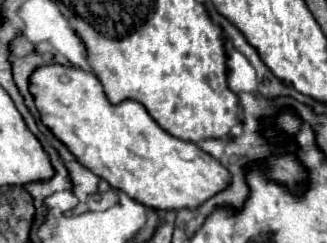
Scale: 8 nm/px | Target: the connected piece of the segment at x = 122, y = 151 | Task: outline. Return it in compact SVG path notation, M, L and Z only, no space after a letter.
M48 64L36 68L28 78L30 94L34 96L34 104L40 112L40 120L50 132L72 152L72 156L92 170L96 176L106 180L112 188L126 192L136 202L158 208L158 210L182 210L182 208L196 208L222 190L228 184L228 170L210 154L200 150L194 142L186 142L180 138L170 136L164 128L160 128L148 110L136 100L124 100L122 104L112 104L100 80L94 72L64 66L64 64Z

